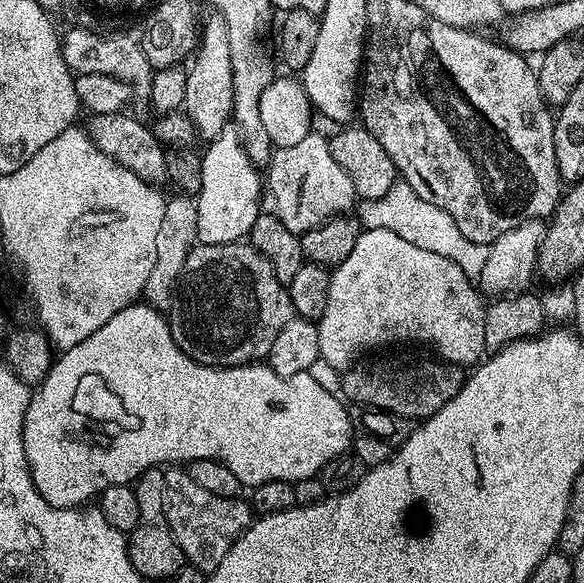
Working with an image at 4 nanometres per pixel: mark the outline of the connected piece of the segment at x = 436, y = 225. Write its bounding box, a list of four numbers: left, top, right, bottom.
[355,180,488,279]

